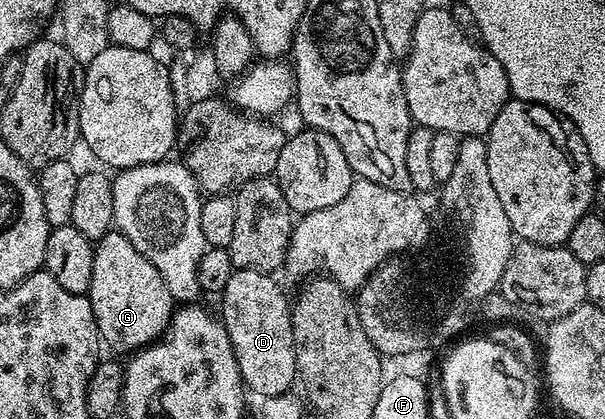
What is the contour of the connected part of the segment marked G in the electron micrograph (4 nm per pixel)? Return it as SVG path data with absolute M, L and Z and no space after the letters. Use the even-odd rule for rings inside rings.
M113 229L94 247L94 277L90 277L88 300L92 303L100 338L116 351L135 353L155 343L174 314L174 300L162 273L146 261L125 235Z

